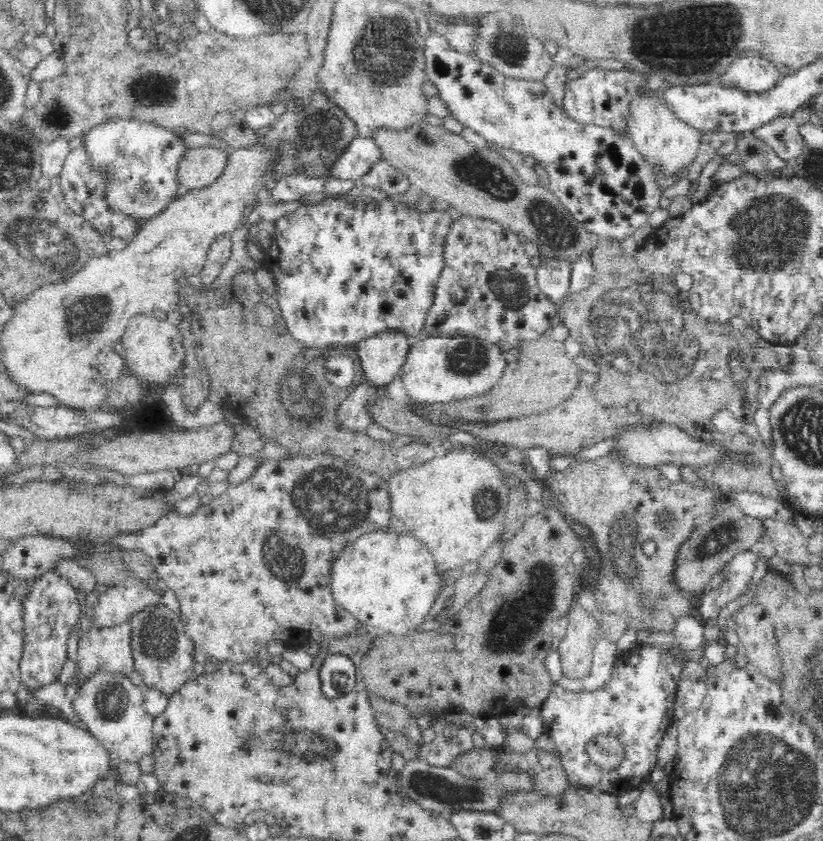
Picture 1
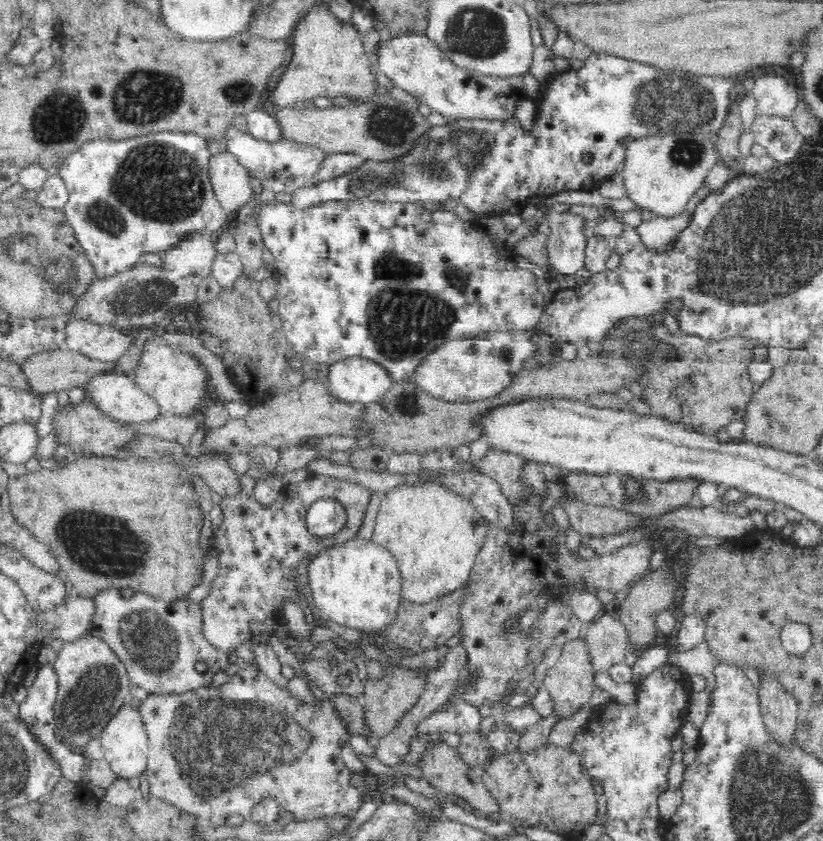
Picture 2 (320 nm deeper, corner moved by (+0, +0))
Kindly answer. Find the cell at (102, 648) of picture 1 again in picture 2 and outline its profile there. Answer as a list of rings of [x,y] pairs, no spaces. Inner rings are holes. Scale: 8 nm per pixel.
[[[89,633],[72,642],[64,642],[56,652],[54,669],[58,673],[58,700],[54,704],[54,720],[56,721],[55,734],[61,744],[67,745],[73,751],[83,752],[88,742],[100,736],[100,731],[110,720],[110,717],[118,710],[118,707],[128,699],[128,686],[131,680],[125,662],[106,644],[104,639]]]

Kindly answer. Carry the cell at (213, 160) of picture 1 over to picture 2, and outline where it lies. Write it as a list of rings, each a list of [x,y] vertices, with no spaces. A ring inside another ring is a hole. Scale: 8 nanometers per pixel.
[[[211,154],[208,166],[209,181],[218,204],[233,216],[246,210],[253,201],[255,184],[236,155]]]

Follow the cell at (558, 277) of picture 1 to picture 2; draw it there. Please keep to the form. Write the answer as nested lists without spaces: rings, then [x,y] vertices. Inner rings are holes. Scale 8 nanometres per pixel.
[[[546,205],[544,209],[548,209],[548,242],[547,255],[550,266],[548,269],[554,276],[572,276],[576,274],[580,268],[585,266],[585,246],[586,232],[583,232],[583,226],[586,224],[582,217],[572,216],[572,214],[558,213],[551,211]]]

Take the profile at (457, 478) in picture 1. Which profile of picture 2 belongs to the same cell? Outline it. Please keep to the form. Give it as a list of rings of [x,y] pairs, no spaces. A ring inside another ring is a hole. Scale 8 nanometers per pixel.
[[[428,478],[411,480],[381,496],[371,538],[398,557],[403,600],[422,604],[469,581],[491,525],[492,522],[464,494],[446,483]]]

